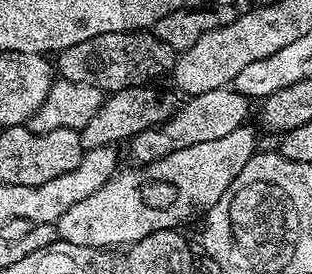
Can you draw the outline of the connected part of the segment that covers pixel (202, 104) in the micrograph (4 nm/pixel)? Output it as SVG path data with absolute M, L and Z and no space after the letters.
M232 86L212 89L198 96L190 95L178 106L170 119L128 140L127 147L133 154L132 162L144 165L167 157L179 149L187 149L191 145L203 145L203 141L219 141L219 137L227 137L227 133L235 133L235 129L248 120L245 118L249 115L249 106L251 106L250 98L241 96Z

